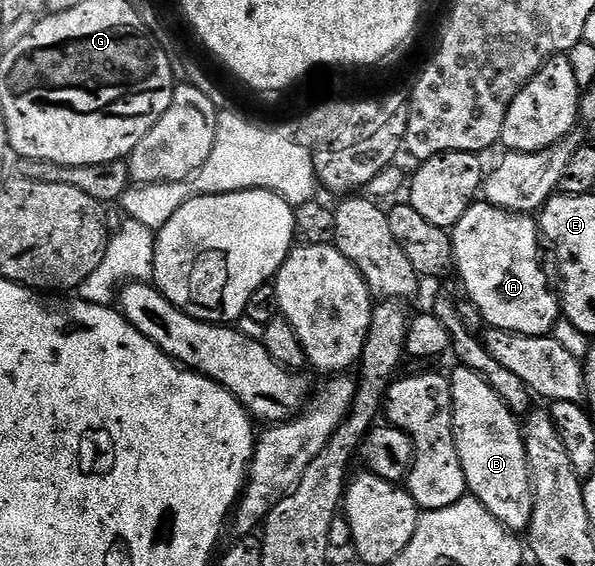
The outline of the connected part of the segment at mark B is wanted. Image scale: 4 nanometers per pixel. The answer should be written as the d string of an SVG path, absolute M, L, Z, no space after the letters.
M460 365L454 368L453 375L448 376L453 402L453 436L468 494L481 502L510 531L524 532L533 516L533 485L529 477L522 424L482 375Z

